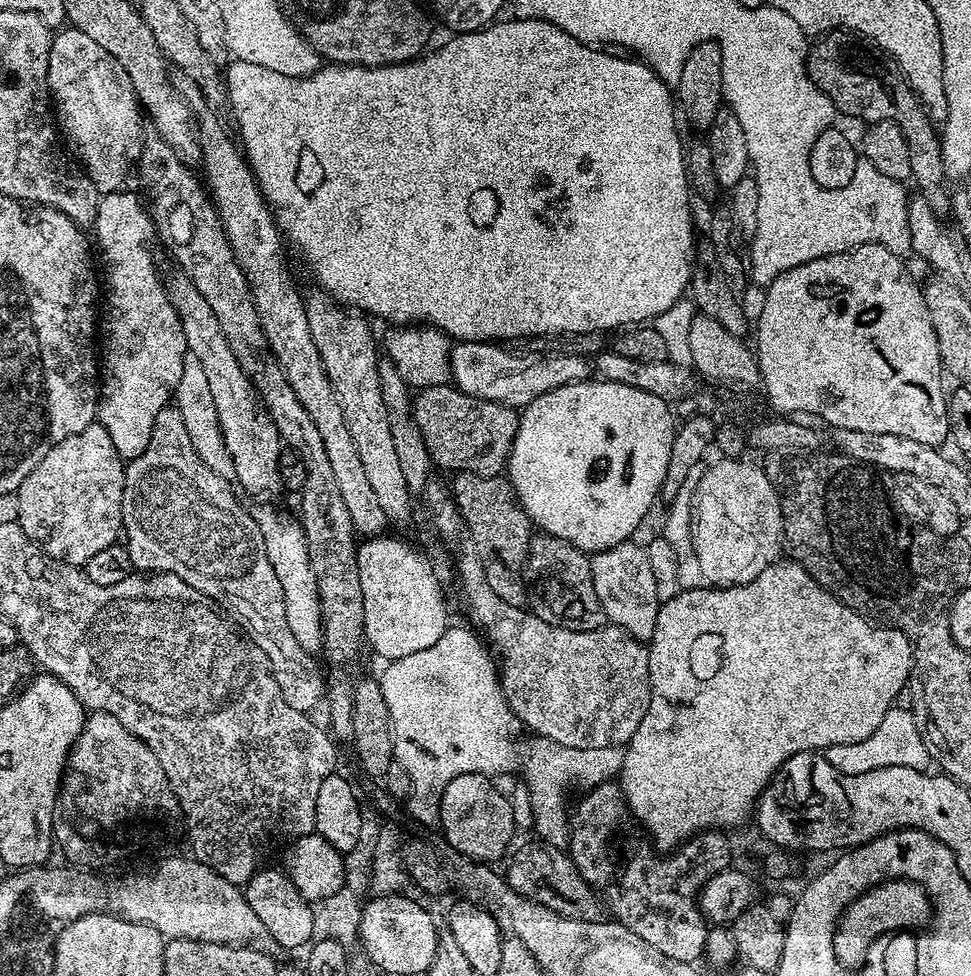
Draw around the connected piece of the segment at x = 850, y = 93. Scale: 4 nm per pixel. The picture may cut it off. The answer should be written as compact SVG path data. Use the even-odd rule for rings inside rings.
M837 30L825 32L819 37L816 45L806 52L808 62L808 79L825 92L837 113L845 112L856 120L864 120L868 124L877 124L883 120L892 120L904 131L908 143L908 154L911 163L916 163L912 176L921 188L922 198L930 202L934 214L941 218L952 216L952 197L949 189L944 189L944 159L940 136L932 127L933 121L926 115L921 103L916 99L895 60L876 47L875 44L861 38L855 32Z

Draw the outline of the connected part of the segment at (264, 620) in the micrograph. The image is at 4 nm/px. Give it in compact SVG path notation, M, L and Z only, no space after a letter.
M169 406L158 410L154 434L150 434L150 446L146 446L146 450L142 450L138 458L127 461L124 470L122 532L125 537L128 535L126 547L133 569L140 574L180 576L182 582L186 582L203 596L209 596L217 605L237 612L232 614L248 623L247 631L262 642L264 652L270 658L271 675L276 676L283 706L311 713L312 708L321 707L325 699L325 673L320 673L320 668L316 665L317 657L307 652L302 642L298 642L298 638L294 638L282 594L282 582L278 582L278 574L274 574L274 566L270 566L262 530L255 515L240 505L240 500L236 497L237 489L232 489L224 479L207 462L198 458L198 450L194 450L194 442L190 442L186 422L182 420L178 409Z

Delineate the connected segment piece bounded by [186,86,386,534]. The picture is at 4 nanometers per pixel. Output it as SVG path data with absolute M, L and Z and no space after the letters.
M192 86L189 89L186 96L198 121L202 165L204 164L206 172L204 176L216 206L216 213L220 215L226 238L234 250L236 261L240 263L240 269L248 279L252 301L256 304L262 330L270 342L270 350L280 359L280 365L290 386L294 386L294 394L298 394L298 402L306 406L306 414L314 418L314 426L318 426L318 434L322 434L326 455L330 457L330 466L338 477L342 498L346 498L346 508L350 510L350 518L357 533L383 533L384 524L386 525L384 511L378 506L374 486L370 486L370 478L366 476L366 470L362 466L362 458L348 429L340 399L337 398L336 391L326 374L318 346L314 344L314 334L310 334L310 322L306 322L304 309L305 297L300 296L291 274L288 273L288 260L284 257L285 241L282 239L277 217L265 200L260 185L256 182L256 176L248 167L247 159L238 147L237 141L233 137L233 141L228 137L227 130L212 113L215 111L206 106L199 88Z

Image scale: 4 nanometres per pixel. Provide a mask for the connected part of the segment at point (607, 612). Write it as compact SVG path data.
M633 542L619 544L605 552L595 553L591 561L594 594L598 594L605 617L615 627L626 630L635 640L651 641L662 601L658 598L658 590L654 590L654 574L647 547Z

